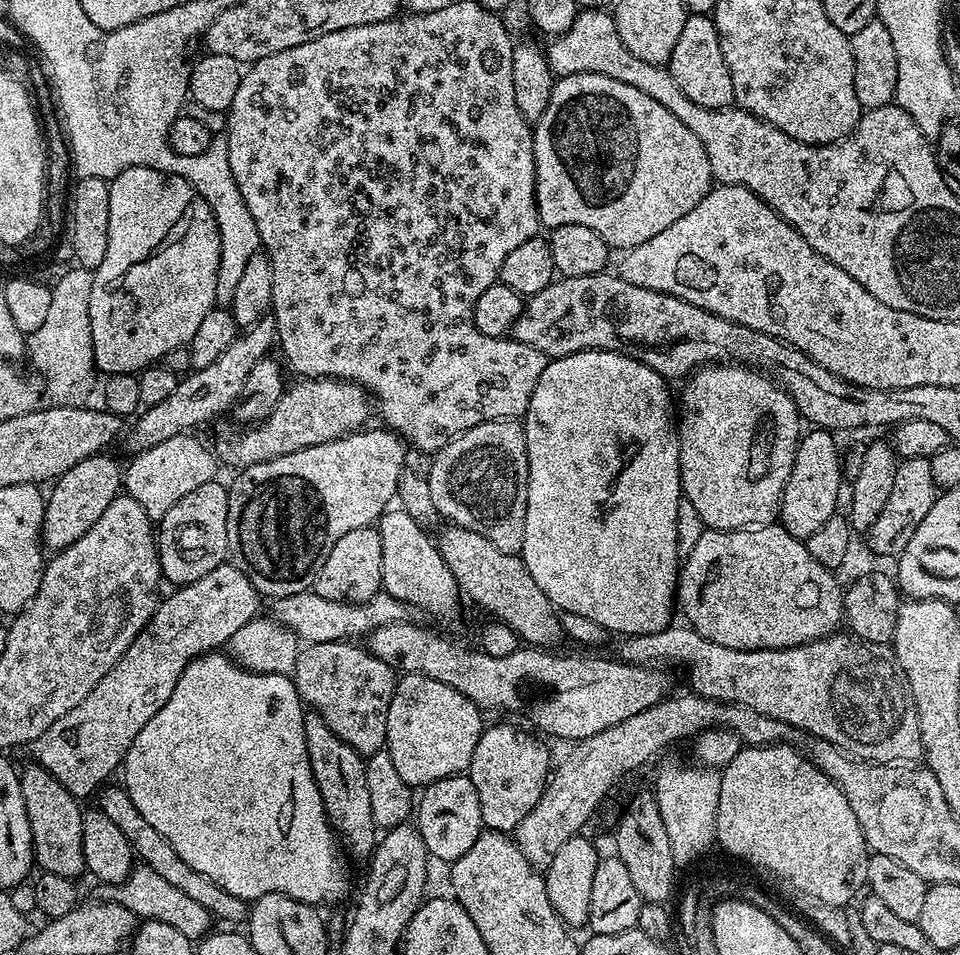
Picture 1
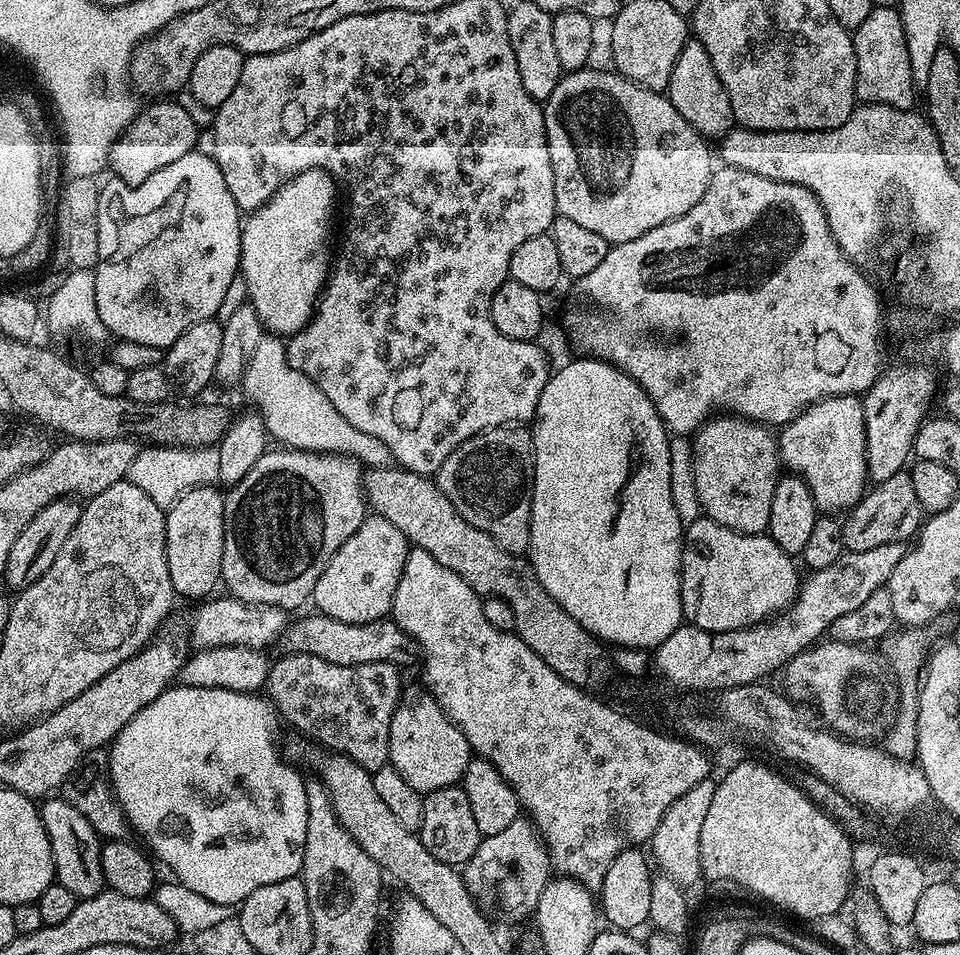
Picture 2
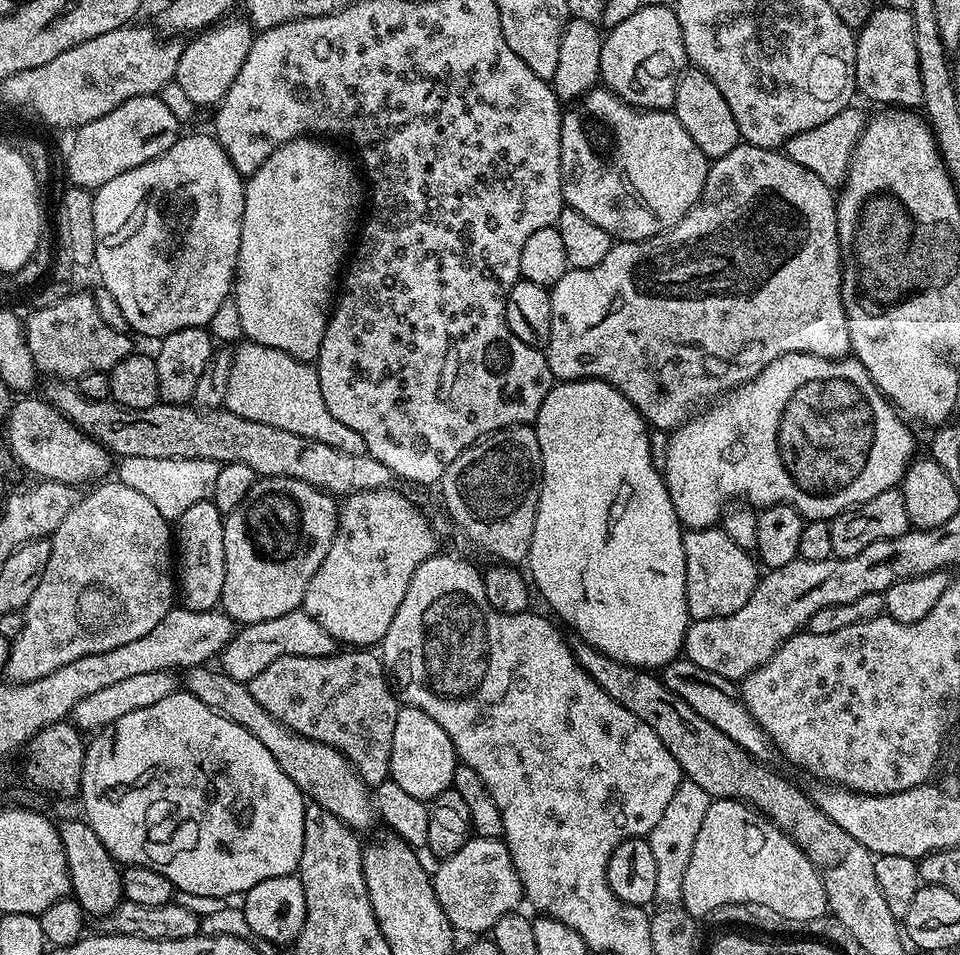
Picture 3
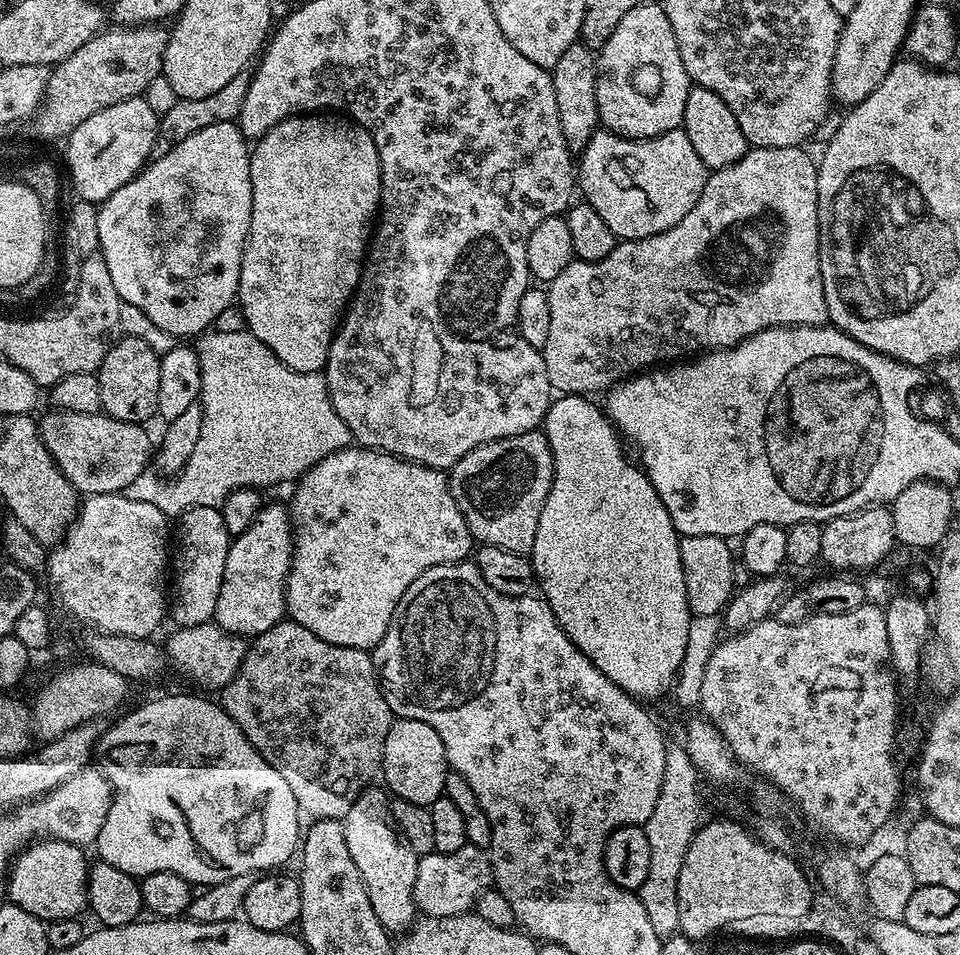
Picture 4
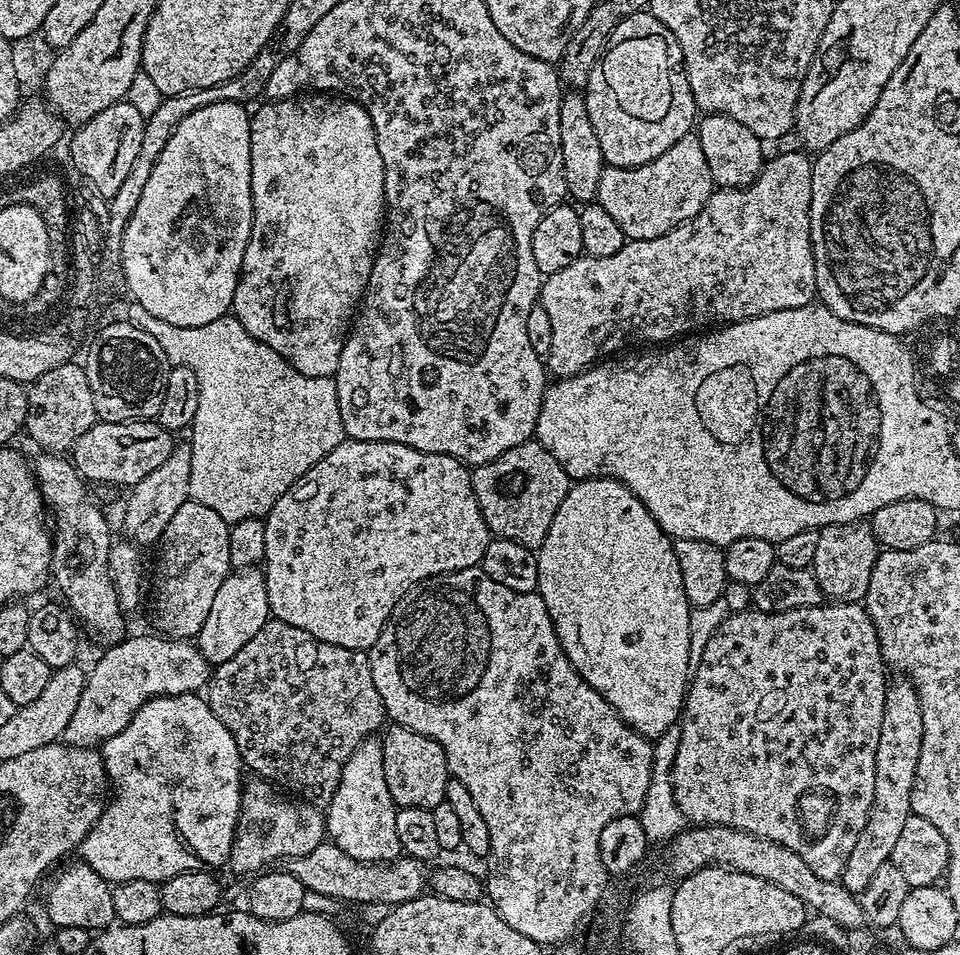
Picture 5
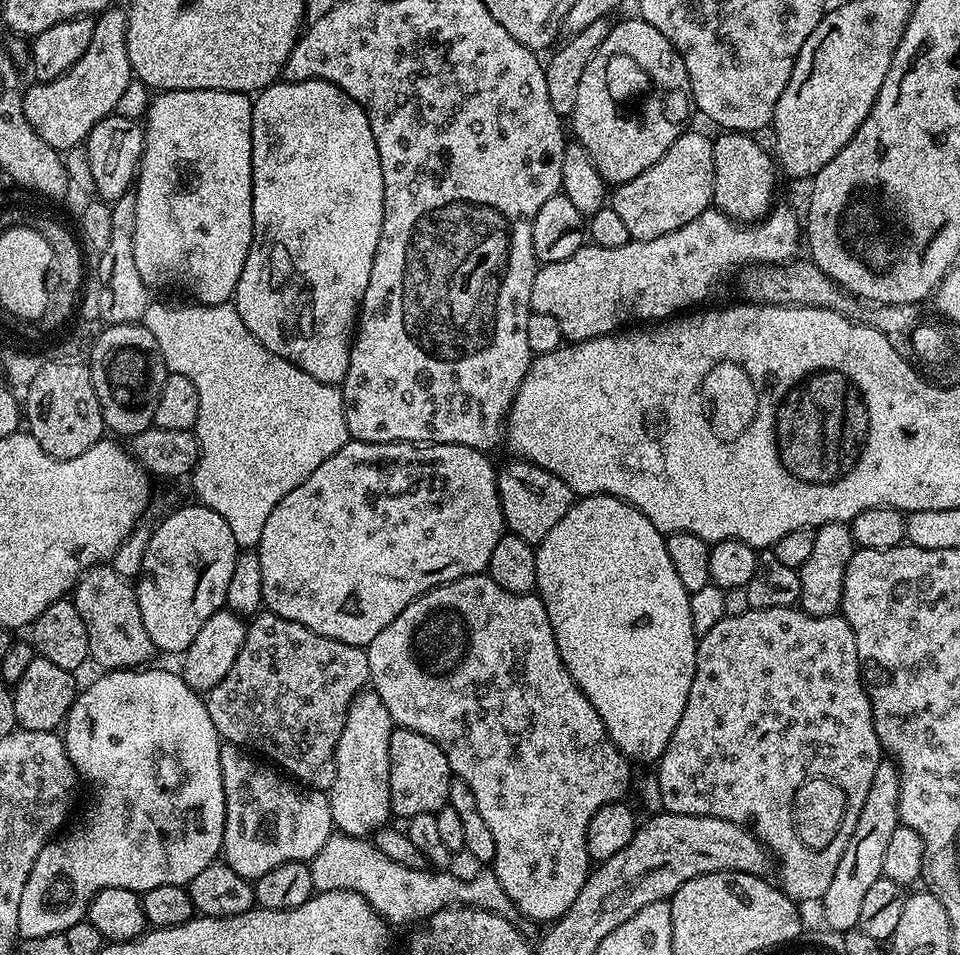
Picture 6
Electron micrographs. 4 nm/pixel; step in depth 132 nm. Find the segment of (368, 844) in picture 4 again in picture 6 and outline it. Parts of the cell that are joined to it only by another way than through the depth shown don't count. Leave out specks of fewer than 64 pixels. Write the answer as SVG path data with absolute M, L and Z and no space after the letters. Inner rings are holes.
M374 690L360 692L350 702L350 710L346 714L346 726L342 726L342 734L336 747L336 780L328 792L328 801L332 811L333 825L348 836L361 838L371 837L379 828L385 827L392 816L390 806L390 734L394 725L390 718L390 710L378 698Z

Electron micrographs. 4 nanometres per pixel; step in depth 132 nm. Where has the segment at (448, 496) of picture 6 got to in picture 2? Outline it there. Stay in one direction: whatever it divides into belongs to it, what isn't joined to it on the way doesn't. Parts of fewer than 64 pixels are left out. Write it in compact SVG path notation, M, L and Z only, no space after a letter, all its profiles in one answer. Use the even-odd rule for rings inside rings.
M375 514L365 515L358 530L338 546L334 558L330 558L326 570L322 570L312 591L315 611L338 622L355 624L385 619L392 611L394 590L398 590L409 551L408 540L398 526Z

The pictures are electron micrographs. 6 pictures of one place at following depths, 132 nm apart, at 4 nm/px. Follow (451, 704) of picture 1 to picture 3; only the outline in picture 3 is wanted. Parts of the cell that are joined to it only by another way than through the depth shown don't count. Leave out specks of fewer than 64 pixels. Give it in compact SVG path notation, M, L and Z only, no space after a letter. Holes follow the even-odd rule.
M401 707L394 722L394 742L390 742L390 778L406 790L406 794L425 802L452 787L458 757L450 742L450 734L417 708Z

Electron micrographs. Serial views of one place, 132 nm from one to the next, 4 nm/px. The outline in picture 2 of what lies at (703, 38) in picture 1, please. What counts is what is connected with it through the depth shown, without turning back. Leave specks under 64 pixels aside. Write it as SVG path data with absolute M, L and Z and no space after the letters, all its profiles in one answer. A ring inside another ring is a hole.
M694 38L687 40L682 46L682 54L678 54L678 62L674 62L666 95L674 110L678 110L678 114L682 114L682 118L686 118L689 126L702 137L722 138L736 124L734 110L730 106L730 94L726 94L722 78L718 78L718 70L714 70L710 54L706 54L706 46Z

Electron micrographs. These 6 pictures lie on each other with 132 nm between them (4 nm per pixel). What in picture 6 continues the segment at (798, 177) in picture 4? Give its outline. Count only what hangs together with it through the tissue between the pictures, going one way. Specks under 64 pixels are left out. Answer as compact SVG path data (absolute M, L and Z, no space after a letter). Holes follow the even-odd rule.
M777 203L763 220L755 222L731 220L725 212L710 206L698 214L694 222L686 222L686 226L670 230L670 234L662 234L662 238L631 239L626 246L618 246L615 250L606 250L588 242L570 254L570 258L562 258L562 262L537 267L532 287L532 311L558 318L558 326L562 326L562 334L568 342L610 336L613 332L621 331L629 323L628 319L632 319L632 322L659 322L687 313L703 305L700 303L732 271L735 273L762 264L785 265L799 253L796 252L799 248L801 251L802 220L796 217L795 210L788 204Z

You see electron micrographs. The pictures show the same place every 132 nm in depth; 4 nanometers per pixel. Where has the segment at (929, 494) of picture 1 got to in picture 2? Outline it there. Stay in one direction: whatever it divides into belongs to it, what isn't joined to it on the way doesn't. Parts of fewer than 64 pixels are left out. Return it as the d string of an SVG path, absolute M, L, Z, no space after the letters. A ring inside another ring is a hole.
M911 471L894 474L894 478L886 478L886 482L865 491L847 516L848 520L843 521L844 546L849 552L874 550L874 546L911 541L919 533L922 523L922 509L914 490Z

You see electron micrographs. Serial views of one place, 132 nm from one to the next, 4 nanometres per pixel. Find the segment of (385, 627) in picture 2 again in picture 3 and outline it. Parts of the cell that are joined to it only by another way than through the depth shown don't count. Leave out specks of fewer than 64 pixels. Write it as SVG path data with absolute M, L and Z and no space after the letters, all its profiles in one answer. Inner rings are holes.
M297 610L290 614L282 614L282 618L270 618L266 622L243 625L232 637L230 643L220 651L218 668L219 671L230 674L230 678L247 682L258 678L258 674L262 674L262 670L266 670L266 666L270 666L270 662L274 662L278 658L286 658L287 656L308 658L333 656L336 651L338 651L338 641L332 637L330 630L326 630L326 626L314 622L314 618L310 618L310 614L306 614L303 610Z

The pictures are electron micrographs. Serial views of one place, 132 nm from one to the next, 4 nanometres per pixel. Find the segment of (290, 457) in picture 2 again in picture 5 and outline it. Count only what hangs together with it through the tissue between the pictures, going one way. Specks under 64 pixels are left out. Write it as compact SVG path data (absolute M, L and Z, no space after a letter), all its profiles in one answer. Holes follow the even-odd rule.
M259 567L241 568L229 571L228 576L218 589L218 595L210 605L210 614L206 622L202 622L202 630L198 637L200 652L207 658L209 665L215 666L234 658L258 630L268 623L270 613L266 598L266 582L263 571Z

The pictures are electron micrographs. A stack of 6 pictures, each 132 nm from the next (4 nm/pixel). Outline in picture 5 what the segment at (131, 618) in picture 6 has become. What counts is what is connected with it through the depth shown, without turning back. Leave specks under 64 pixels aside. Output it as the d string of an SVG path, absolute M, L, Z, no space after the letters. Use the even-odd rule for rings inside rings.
M46 451L36 455L40 456L31 457L30 460L32 473L36 475L36 482L40 485L40 493L44 496L44 503L55 528L51 570L54 584L56 580L57 586L64 591L63 599L85 633L88 631L101 636L105 645L117 644L126 636L126 612L120 607L120 599L108 567L114 543L112 532L108 529L108 520L104 517L103 510L92 501L92 496L88 493L89 485L67 455ZM76 556L84 559L77 568Z

